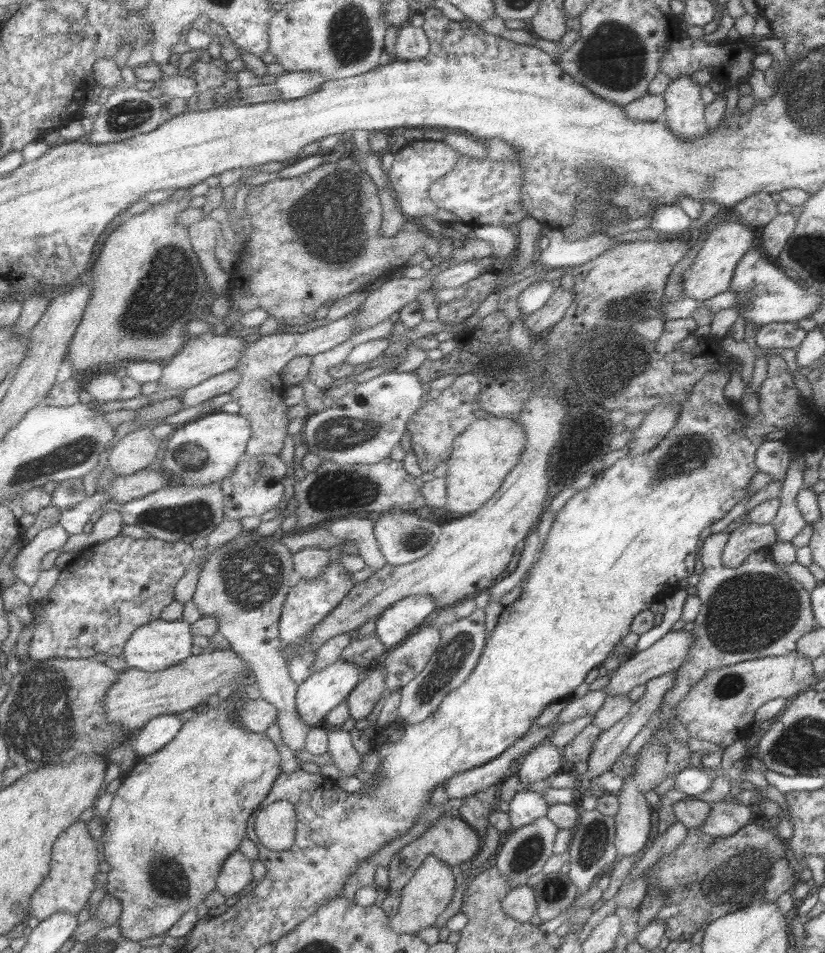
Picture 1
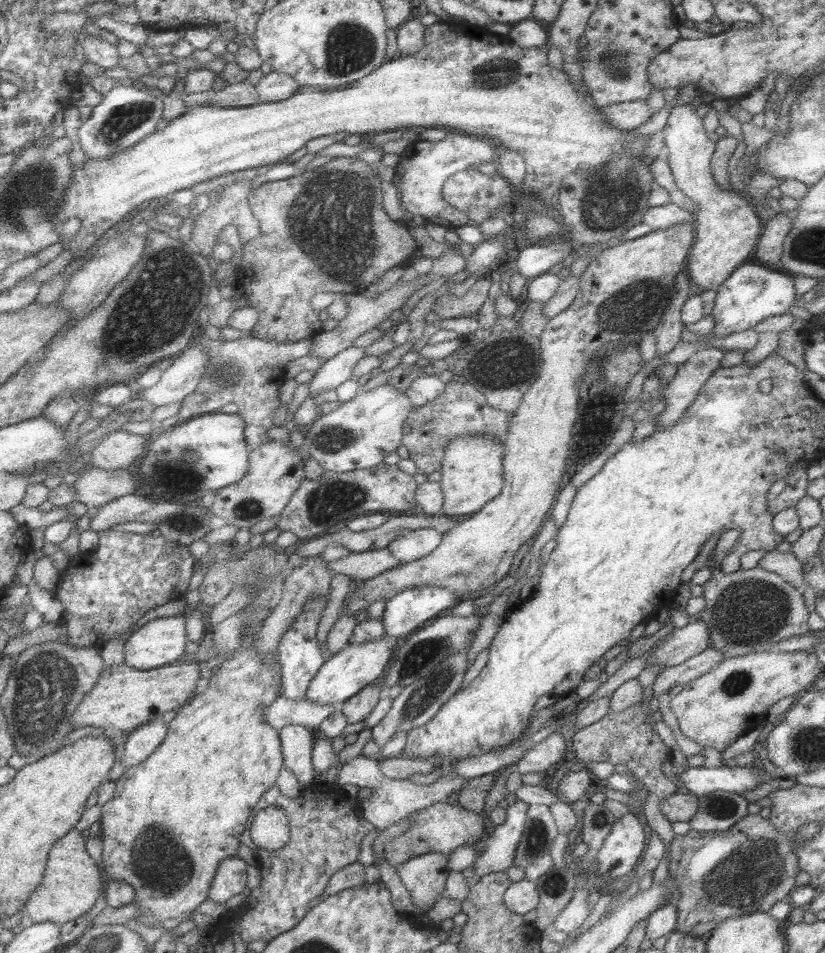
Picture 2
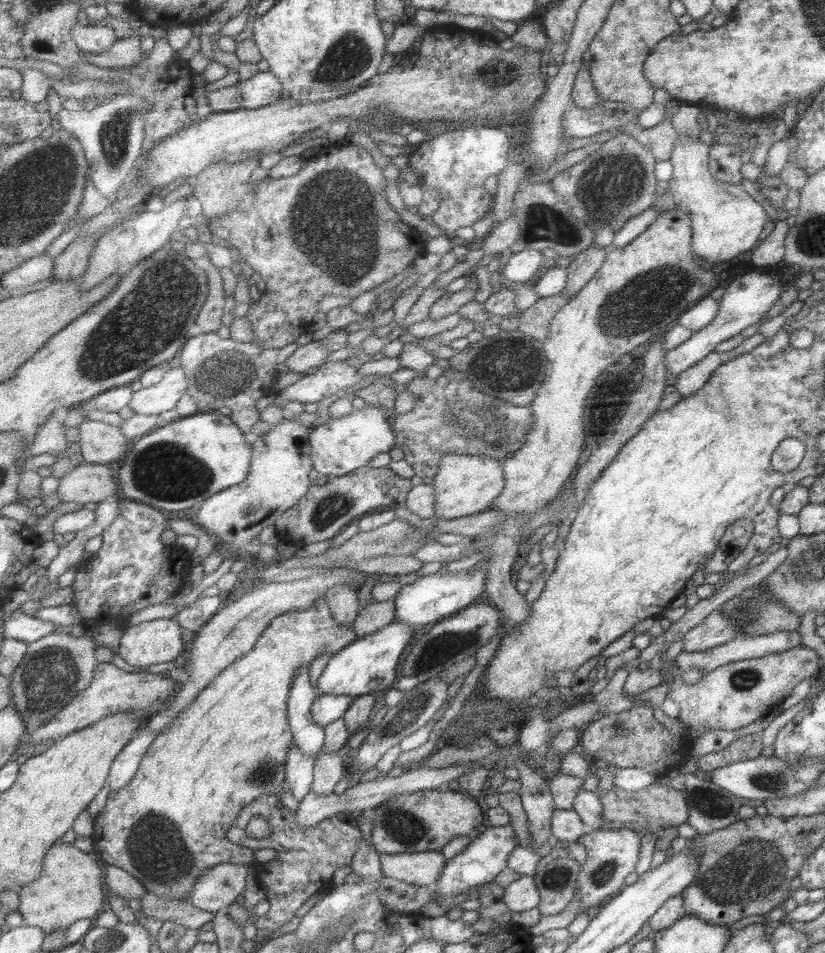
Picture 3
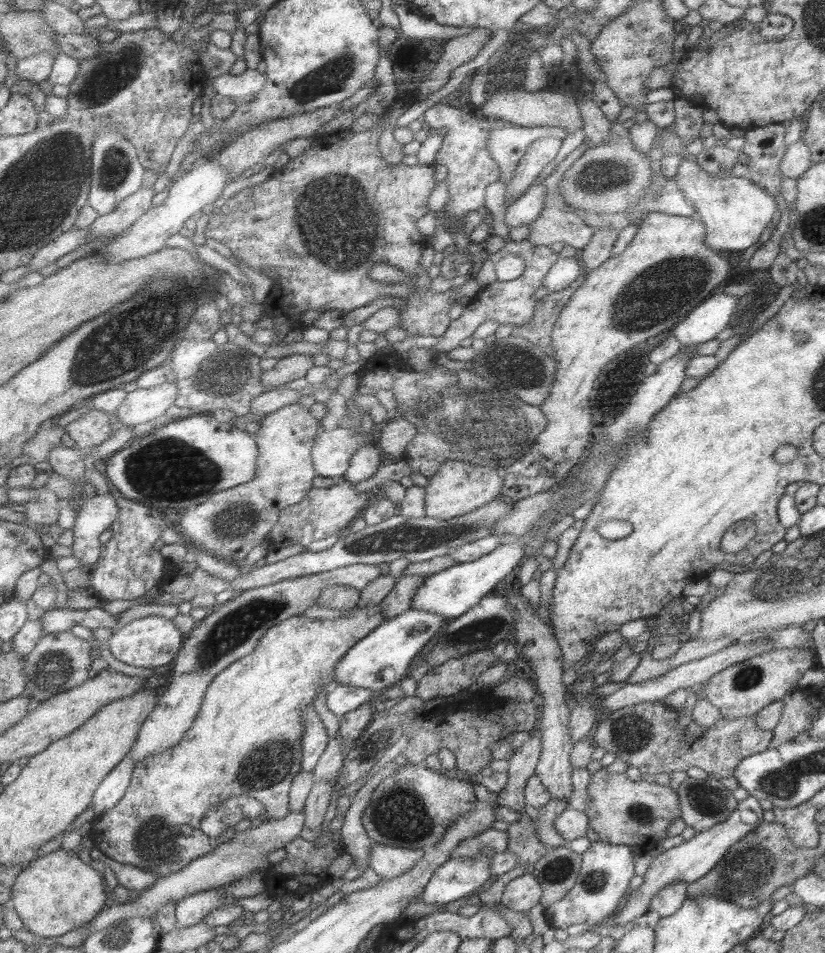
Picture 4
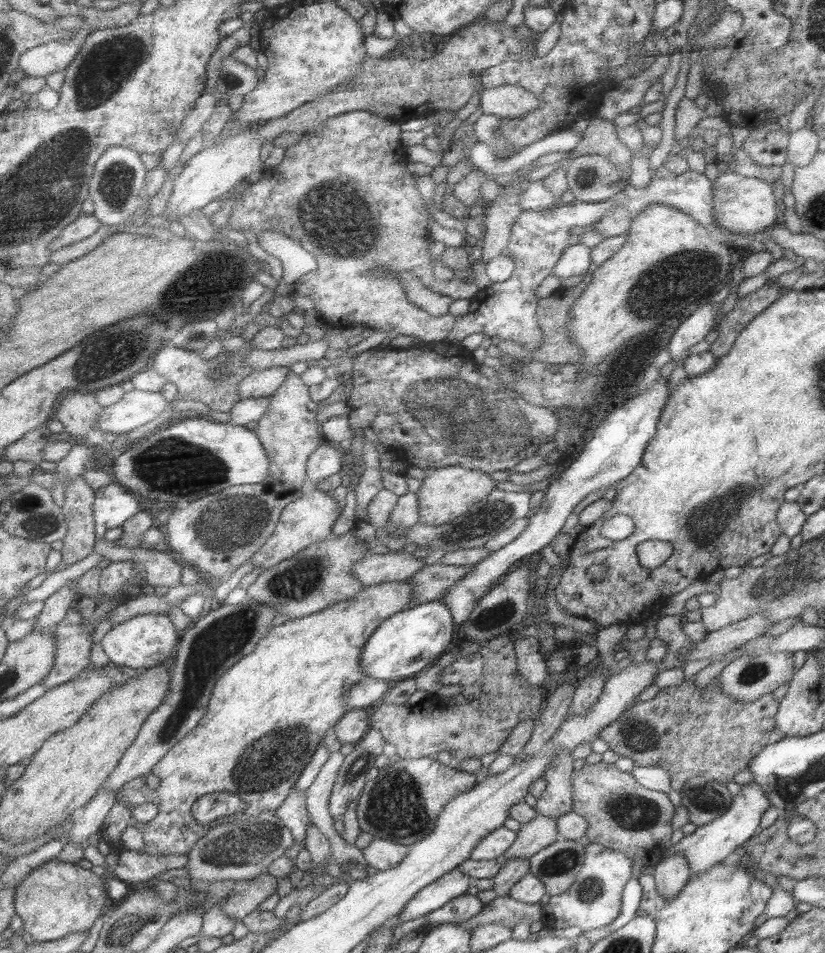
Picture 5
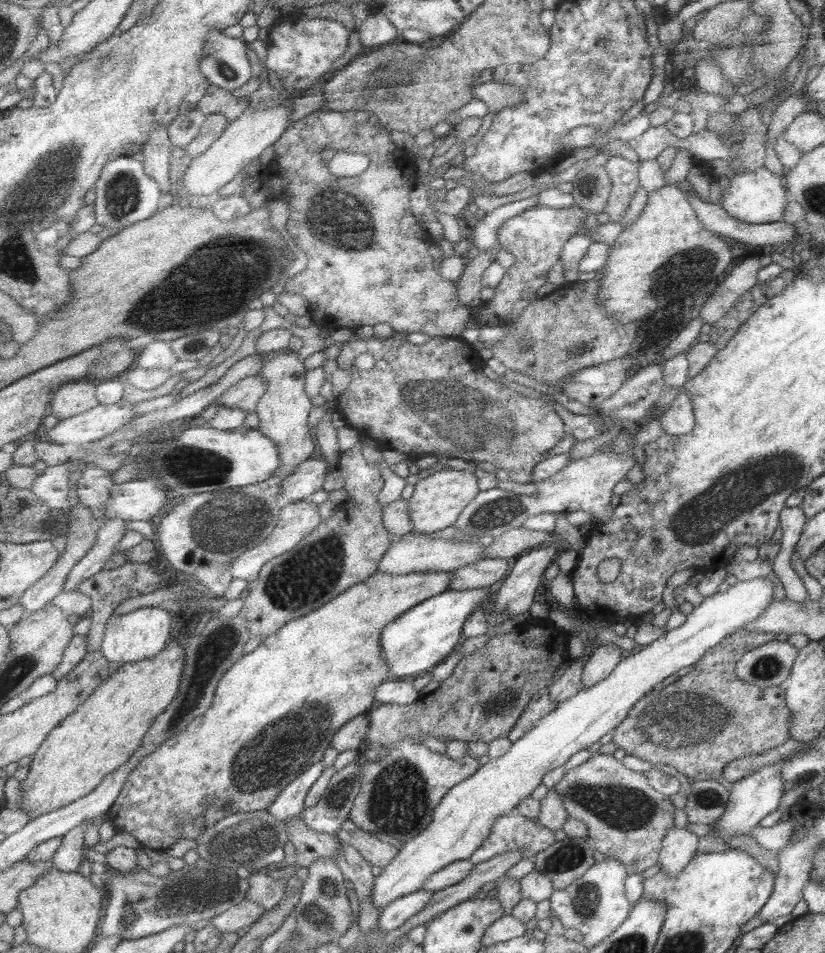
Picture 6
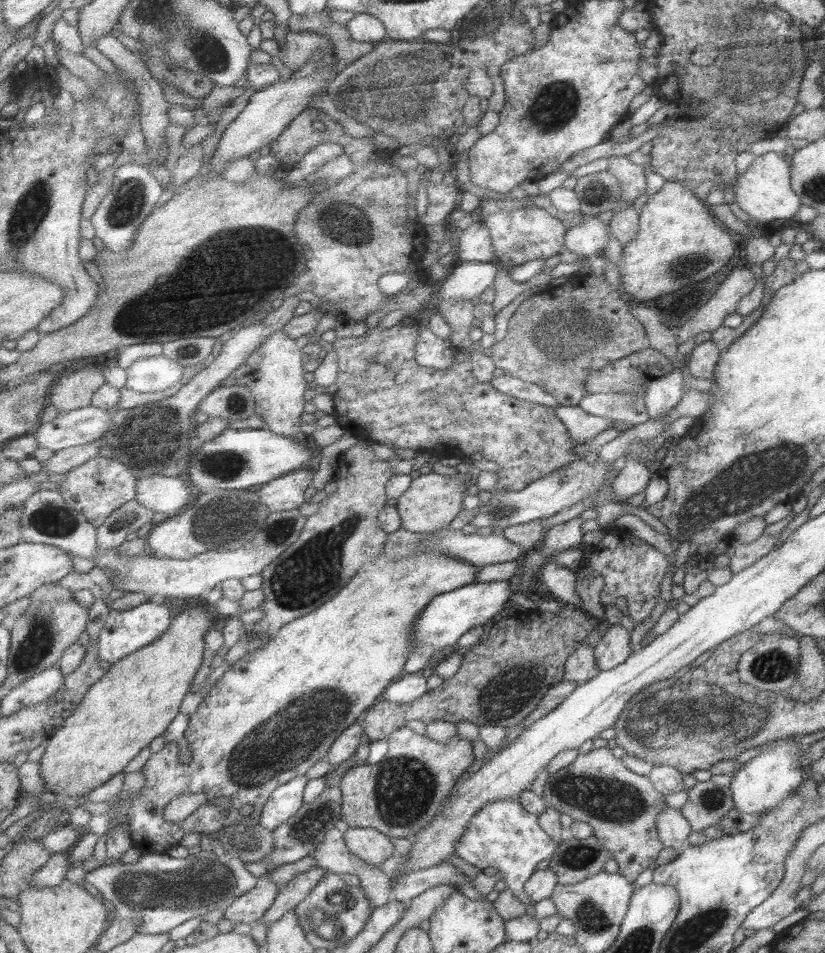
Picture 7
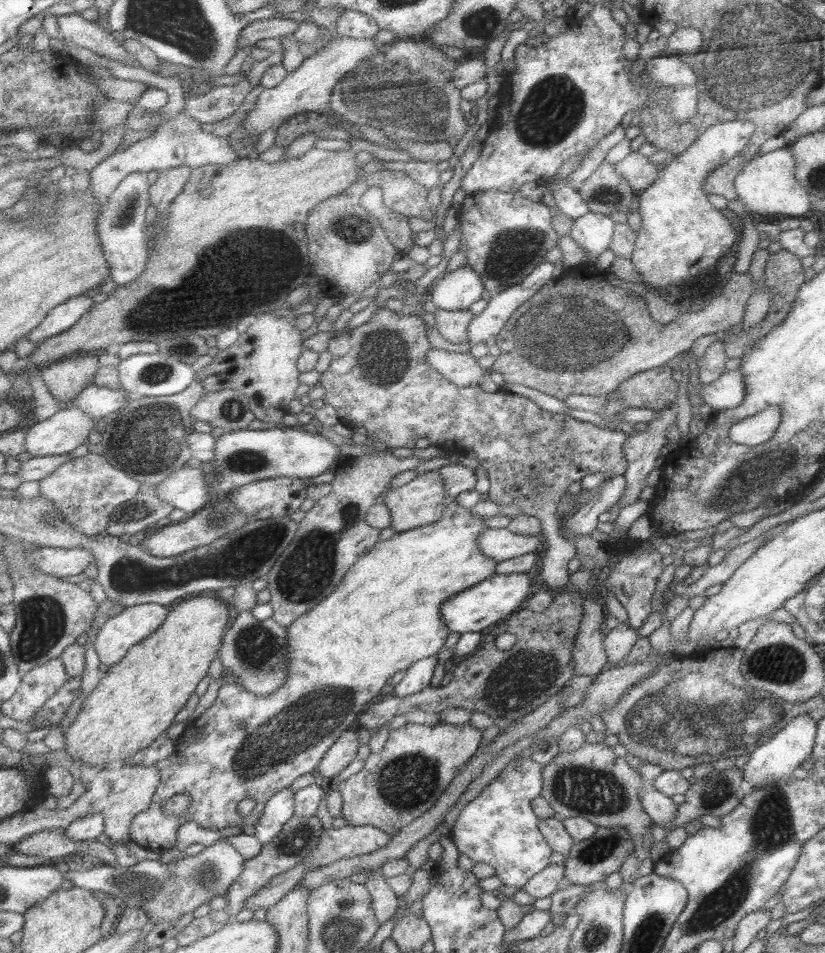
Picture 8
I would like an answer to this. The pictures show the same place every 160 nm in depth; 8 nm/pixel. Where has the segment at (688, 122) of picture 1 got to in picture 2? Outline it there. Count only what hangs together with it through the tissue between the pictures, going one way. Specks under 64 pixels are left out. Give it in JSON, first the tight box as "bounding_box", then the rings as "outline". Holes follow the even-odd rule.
{"bounding_box":[661,88,763,292],"outline":[[[664,88],[664,101],[671,103],[666,123],[661,130],[666,147],[666,161],[675,184],[681,192],[681,201],[693,202],[696,209],[692,214],[695,224],[695,242],[690,246],[685,272],[694,292],[717,289],[718,286],[742,263],[753,246],[756,246],[763,223],[756,209],[742,193],[720,190],[710,173],[710,158],[714,143],[709,140],[697,117],[696,106],[691,103],[674,103],[679,88]]]}

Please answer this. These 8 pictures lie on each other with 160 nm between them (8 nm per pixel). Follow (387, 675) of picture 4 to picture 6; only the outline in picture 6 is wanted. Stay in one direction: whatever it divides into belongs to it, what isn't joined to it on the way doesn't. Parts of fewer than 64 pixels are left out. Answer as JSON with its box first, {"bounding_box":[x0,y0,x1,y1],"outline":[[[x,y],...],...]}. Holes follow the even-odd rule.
{"bounding_box":[380,587,489,680],"outline":[[[488,587],[445,590],[418,602],[413,608],[400,614],[399,618],[383,626],[380,632],[380,649],[391,679],[399,680],[401,676],[431,671],[446,658],[457,644],[463,622],[475,607],[481,607],[489,600],[489,594]]]}

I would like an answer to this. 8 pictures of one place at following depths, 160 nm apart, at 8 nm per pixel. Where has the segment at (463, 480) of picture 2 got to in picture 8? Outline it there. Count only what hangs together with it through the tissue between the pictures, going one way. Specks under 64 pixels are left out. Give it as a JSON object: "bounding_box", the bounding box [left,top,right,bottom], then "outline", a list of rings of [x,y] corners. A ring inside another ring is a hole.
{"bounding_box":[384,470,446,533],"outline":[[[437,470],[416,475],[413,480],[398,488],[389,488],[384,503],[390,512],[390,526],[396,533],[431,524],[441,518],[446,505],[443,480]]]}

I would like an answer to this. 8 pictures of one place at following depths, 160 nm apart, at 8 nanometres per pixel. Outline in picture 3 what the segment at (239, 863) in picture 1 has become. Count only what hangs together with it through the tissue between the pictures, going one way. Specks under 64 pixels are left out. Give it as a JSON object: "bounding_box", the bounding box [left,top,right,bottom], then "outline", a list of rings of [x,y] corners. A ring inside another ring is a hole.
{"bounding_box":[187,863,248,912],"outline":[[[234,863],[214,865],[196,881],[187,901],[205,912],[224,911],[242,894],[248,870],[248,866]]]}

